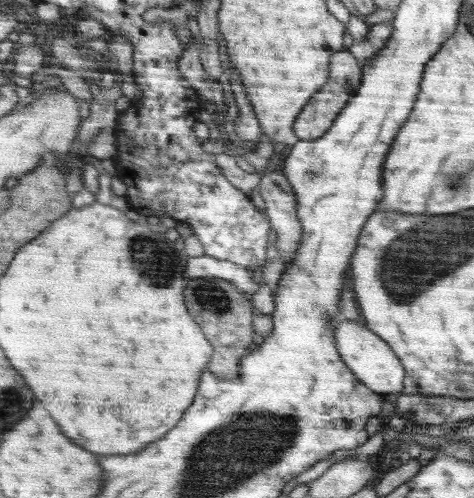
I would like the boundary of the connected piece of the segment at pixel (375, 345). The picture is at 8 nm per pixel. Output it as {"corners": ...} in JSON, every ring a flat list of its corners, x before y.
{"corners":[[343,318,338,324,335,338,341,358,362,384,382,396,397,397,403,394,406,368,400,364,397,354,394,354,380,335,369,330,361,320]]}

